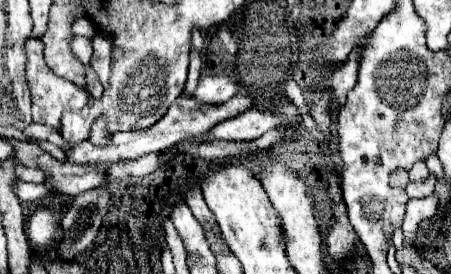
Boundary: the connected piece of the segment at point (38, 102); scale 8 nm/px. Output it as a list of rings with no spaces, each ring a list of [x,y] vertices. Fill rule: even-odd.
[[[38,38],[28,40],[28,84],[32,92],[32,118],[38,124],[48,124],[52,128],[60,128],[60,118],[66,110],[80,110],[88,104],[88,92],[74,86],[70,80],[58,78],[54,72],[44,72],[42,44]]]

